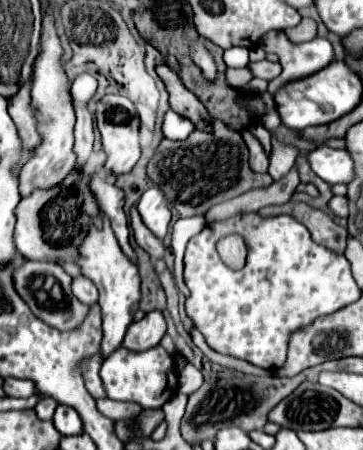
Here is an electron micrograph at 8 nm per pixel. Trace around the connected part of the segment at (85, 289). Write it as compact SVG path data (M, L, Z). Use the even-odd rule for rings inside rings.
M78 277L72 281L72 291L74 295L86 303L86 305L94 305L98 301L98 289L94 287L94 283L90 283L90 279L86 277Z

